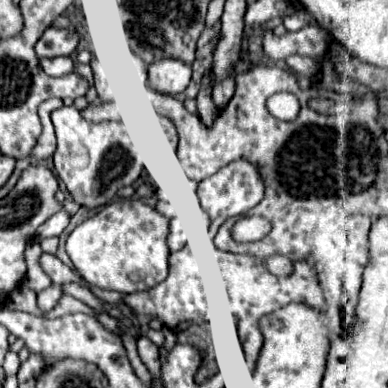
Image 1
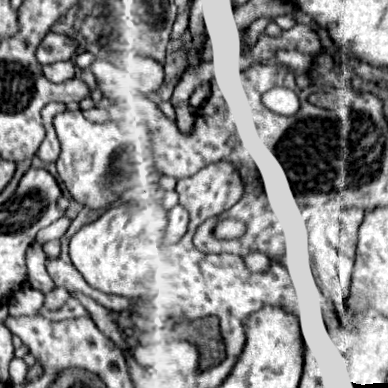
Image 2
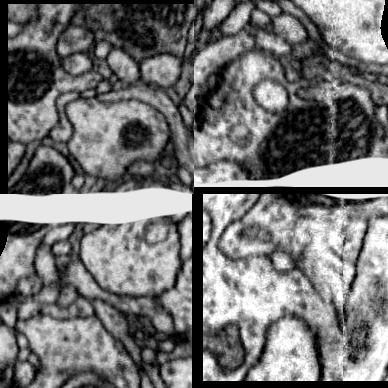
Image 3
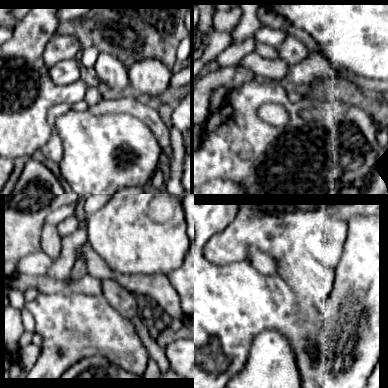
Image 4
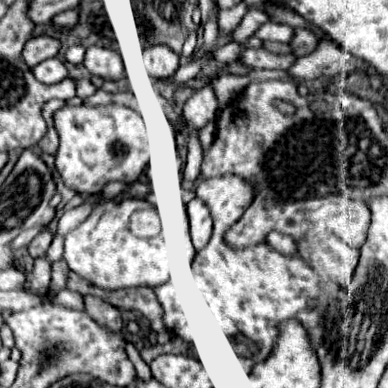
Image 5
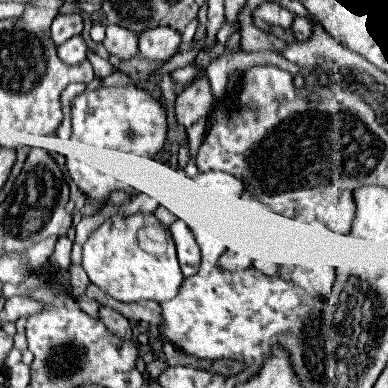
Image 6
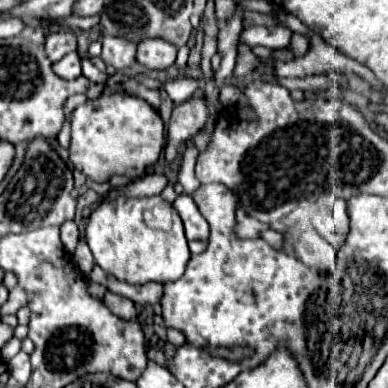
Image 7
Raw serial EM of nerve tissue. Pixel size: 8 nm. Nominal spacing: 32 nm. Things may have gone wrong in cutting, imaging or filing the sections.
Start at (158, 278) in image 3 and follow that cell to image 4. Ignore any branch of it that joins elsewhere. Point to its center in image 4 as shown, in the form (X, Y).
(141, 230)

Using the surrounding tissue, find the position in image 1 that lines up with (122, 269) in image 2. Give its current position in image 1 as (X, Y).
(122, 263)

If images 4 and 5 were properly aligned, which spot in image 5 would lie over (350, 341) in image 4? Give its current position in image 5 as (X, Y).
(371, 326)

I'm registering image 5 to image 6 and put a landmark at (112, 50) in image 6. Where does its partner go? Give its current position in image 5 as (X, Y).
(94, 68)

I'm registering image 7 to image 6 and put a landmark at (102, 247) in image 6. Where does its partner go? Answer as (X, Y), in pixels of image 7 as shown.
(107, 229)

